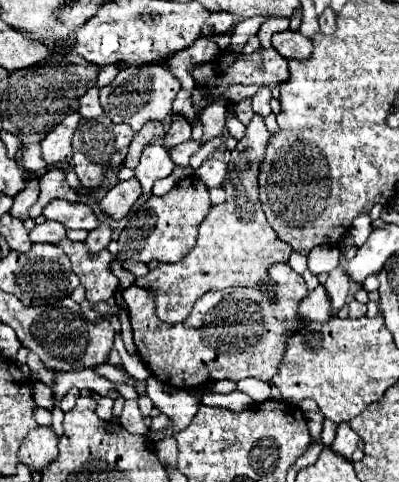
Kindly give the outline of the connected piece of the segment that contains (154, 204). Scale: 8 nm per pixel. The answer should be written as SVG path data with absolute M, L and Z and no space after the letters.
M200 178L180 180L168 194L150 196L130 218L118 238L118 256L124 262L178 262L196 242L196 228L210 212L208 188Z

